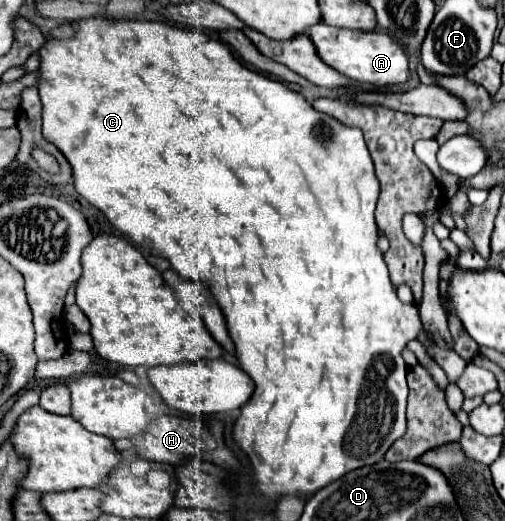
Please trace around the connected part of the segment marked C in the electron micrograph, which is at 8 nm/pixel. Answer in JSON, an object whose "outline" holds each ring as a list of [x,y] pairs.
{"outline":[[[104,18],[78,20],[76,38],[48,40],[42,46],[40,56],[38,90],[42,100],[42,132],[72,164],[76,192],[102,210],[110,224],[134,244],[154,256],[166,258],[182,278],[202,282],[226,318],[238,366],[246,370],[256,384],[254,396],[242,406],[242,414],[234,422],[232,438],[254,468],[252,486],[260,494],[260,500],[266,504],[274,504],[284,496],[308,500],[320,488],[342,478],[346,472],[382,460],[388,448],[406,434],[408,366],[402,360],[402,350],[412,338],[416,338],[422,322],[418,308],[400,302],[396,296],[384,254],[378,248],[378,226],[374,220],[378,194],[376,176],[362,130],[332,120],[332,116],[314,110],[298,92],[242,66],[224,42],[214,40],[200,30],[182,30],[166,22],[108,22]]]}

